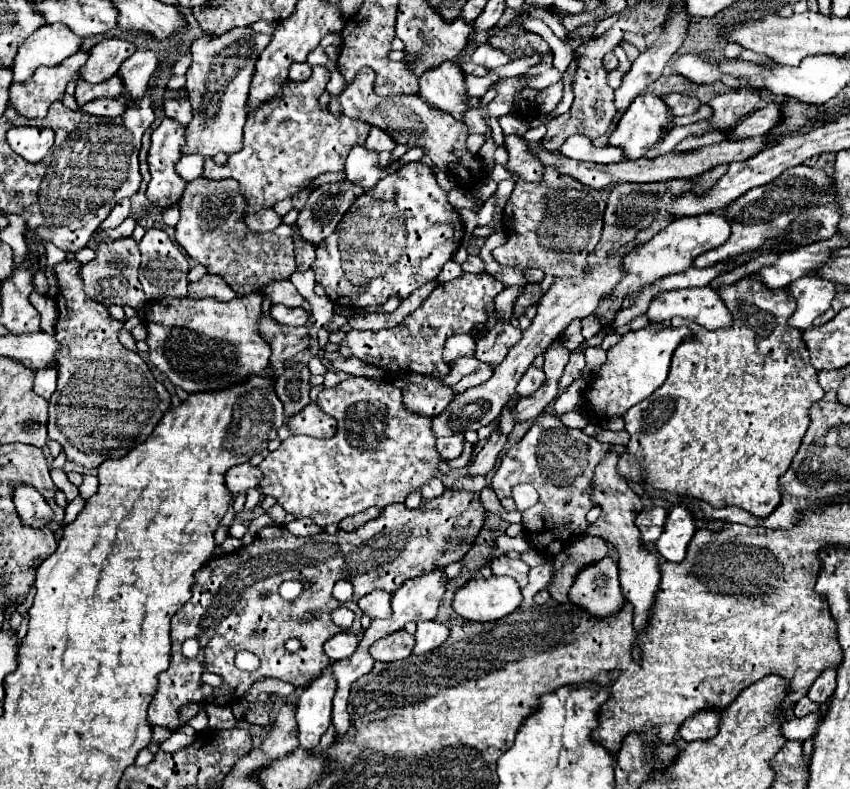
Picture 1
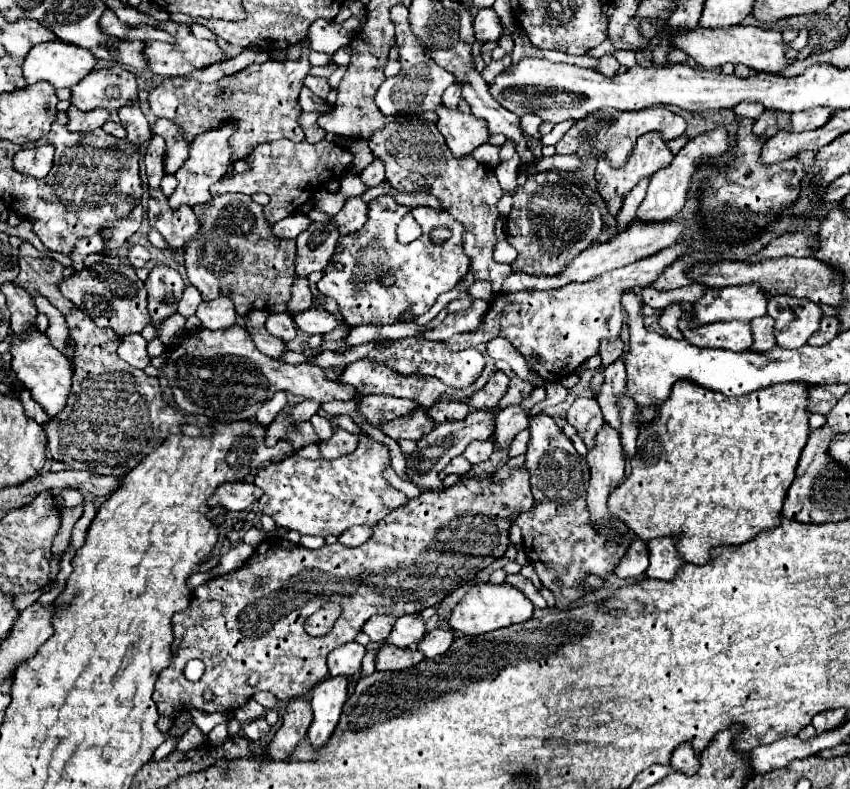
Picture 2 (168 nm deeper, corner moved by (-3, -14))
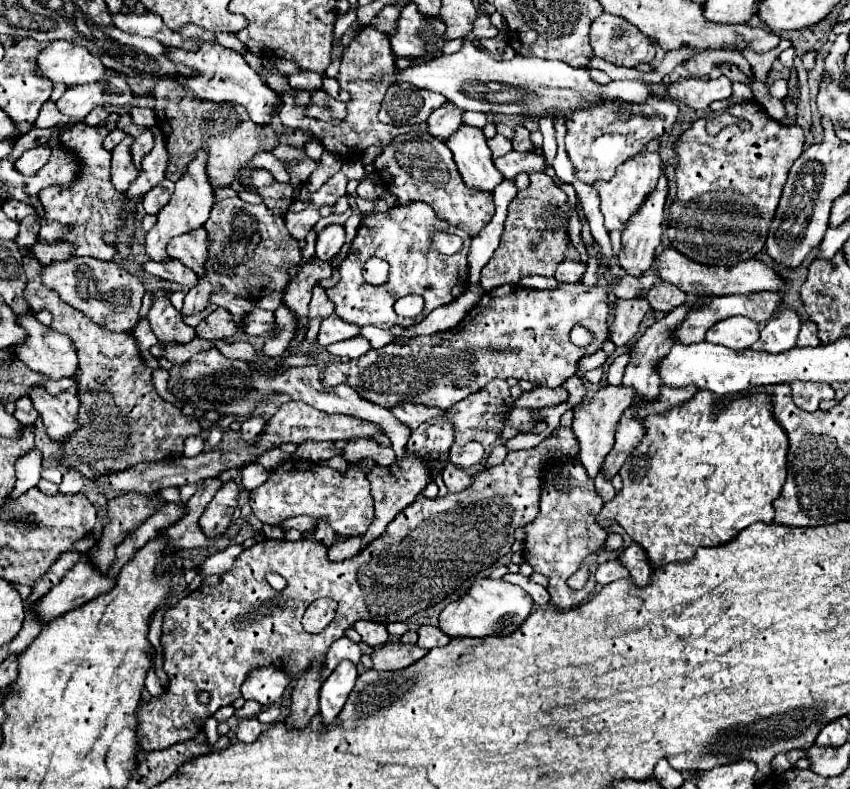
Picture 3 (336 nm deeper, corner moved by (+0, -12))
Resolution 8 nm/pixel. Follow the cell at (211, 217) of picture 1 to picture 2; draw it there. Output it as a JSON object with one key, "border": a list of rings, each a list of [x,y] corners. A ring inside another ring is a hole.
{"border":[[[245,194],[215,196],[209,204],[197,206],[193,210],[201,222],[201,230],[185,248],[185,270],[189,282],[201,292],[205,302],[215,300],[217,296],[229,296],[235,302],[235,312],[243,316],[249,310],[255,308],[261,310],[289,300],[291,286],[295,280],[295,254],[297,254],[295,240],[273,236],[271,224],[263,216],[263,208],[255,204],[251,196]]]}

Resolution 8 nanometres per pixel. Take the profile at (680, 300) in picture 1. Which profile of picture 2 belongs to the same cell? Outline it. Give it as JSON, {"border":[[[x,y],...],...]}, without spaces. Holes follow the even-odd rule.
{"border":[[[683,314],[683,318],[679,320],[679,328],[685,340],[699,348],[723,348],[731,352],[745,352],[753,344],[749,322],[713,322],[691,328],[687,326],[687,318]]]}

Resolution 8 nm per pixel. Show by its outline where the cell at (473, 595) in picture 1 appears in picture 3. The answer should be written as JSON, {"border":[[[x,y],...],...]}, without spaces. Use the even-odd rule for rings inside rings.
{"border":[[[480,578],[476,580],[470,590],[456,602],[450,602],[440,614],[440,628],[450,638],[456,636],[506,636],[512,634],[532,612],[532,598],[522,588],[508,584],[504,580]]]}

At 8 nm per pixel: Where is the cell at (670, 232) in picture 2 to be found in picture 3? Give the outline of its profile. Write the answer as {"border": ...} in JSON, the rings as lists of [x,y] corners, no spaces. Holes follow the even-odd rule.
{"border":[[[564,260],[558,266],[554,278],[558,282],[580,282],[584,272],[586,272],[586,264],[584,262],[580,262],[580,260]]]}

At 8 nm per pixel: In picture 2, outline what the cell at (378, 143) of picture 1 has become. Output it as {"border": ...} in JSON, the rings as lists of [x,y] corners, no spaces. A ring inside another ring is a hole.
{"border":[[[373,160],[373,164],[369,164],[363,172],[361,172],[361,182],[365,184],[365,188],[375,188],[385,180],[385,166],[381,160]]]}

